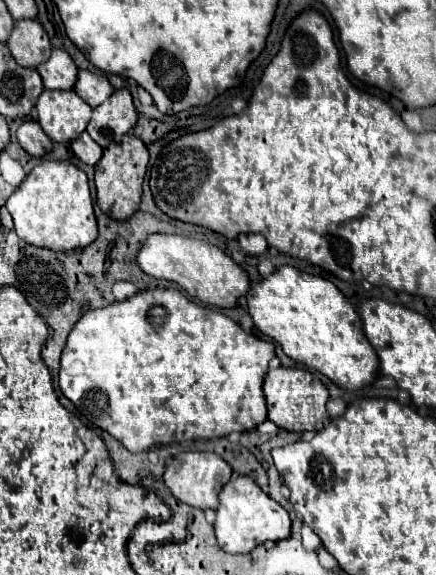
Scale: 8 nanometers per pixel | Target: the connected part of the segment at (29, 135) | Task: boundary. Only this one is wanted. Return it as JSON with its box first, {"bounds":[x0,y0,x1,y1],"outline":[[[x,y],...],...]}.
{"bounds":[17,120,51,156],"outline":[[[27,120],[17,128],[17,142],[31,156],[43,156],[51,150],[51,138],[41,130],[35,120]]]}

